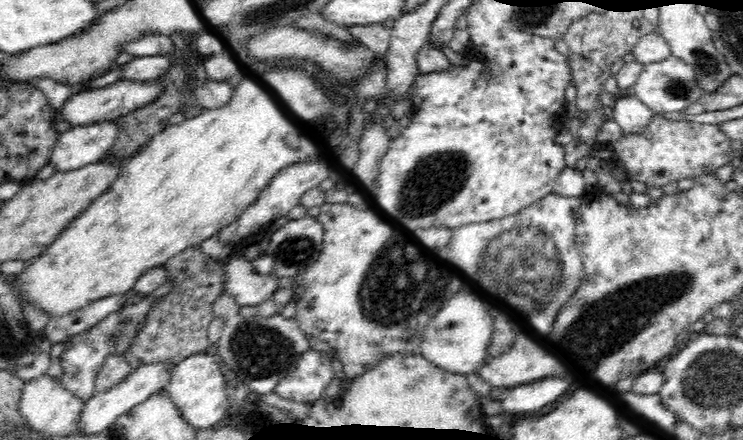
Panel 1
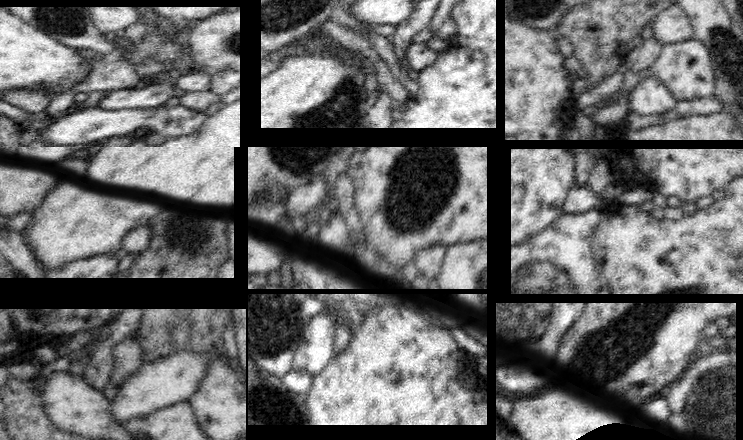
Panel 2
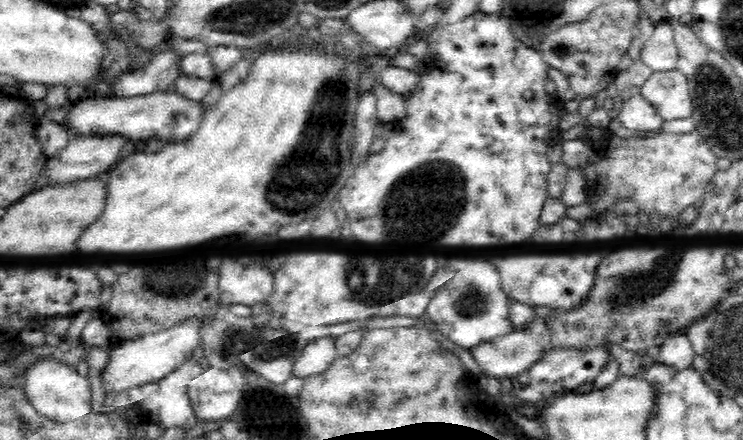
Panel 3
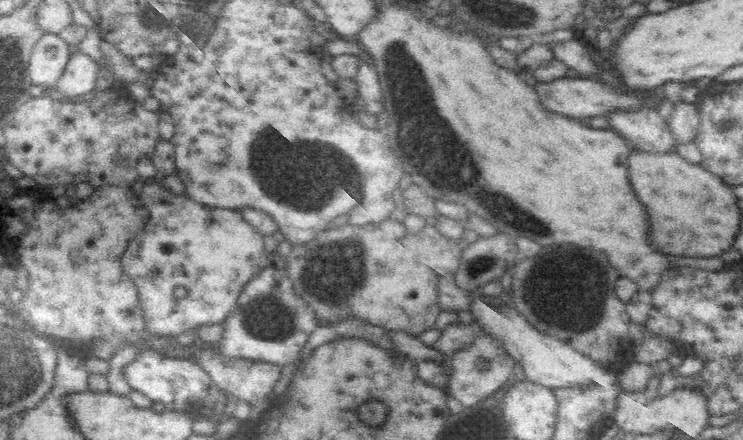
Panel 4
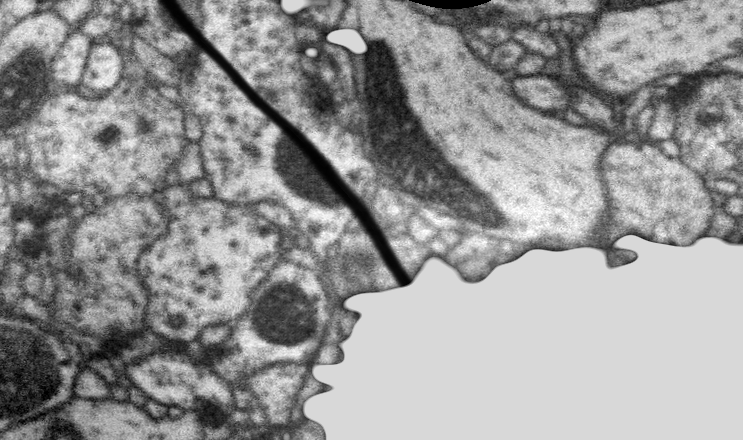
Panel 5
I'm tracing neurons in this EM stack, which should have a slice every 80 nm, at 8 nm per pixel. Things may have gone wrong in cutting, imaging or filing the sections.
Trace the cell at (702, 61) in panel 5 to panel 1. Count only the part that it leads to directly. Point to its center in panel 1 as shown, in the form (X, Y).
(19, 7)

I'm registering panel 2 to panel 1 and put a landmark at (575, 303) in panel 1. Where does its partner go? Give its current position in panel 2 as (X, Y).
(575, 330)

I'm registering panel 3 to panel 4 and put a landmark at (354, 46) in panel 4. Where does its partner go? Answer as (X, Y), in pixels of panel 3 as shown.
(386, 59)

